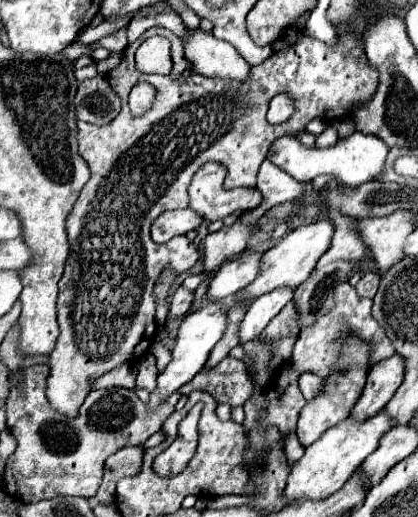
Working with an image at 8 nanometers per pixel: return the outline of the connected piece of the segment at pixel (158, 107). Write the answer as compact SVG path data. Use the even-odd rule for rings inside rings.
M151 27L151 29L147 29L131 47L125 49L125 57L121 59L121 63L119 63L115 69L111 69L111 73L107 73L107 79L109 79L113 91L121 97L121 113L119 113L111 123L107 123L107 125L93 125L93 123L85 123L85 121L79 121L79 123L77 123L77 127L79 127L79 155L87 161L87 165L89 165L89 169L91 169L91 179L89 179L87 185L83 187L83 191L81 191L81 195L79 195L79 199L77 199L77 203L75 203L75 207L73 207L69 219L67 219L67 235L69 235L69 243L71 243L71 253L69 253L69 259L67 259L67 265L65 265L63 279L61 279L61 283L59 283L57 321L59 321L59 329L61 329L61 331L59 331L55 349L53 349L51 355L49 355L49 357L51 357L51 359L49 359L51 373L49 373L49 379L47 379L47 399L49 399L49 403L53 405L53 409L61 411L63 415L69 415L69 417L77 415L81 403L85 401L85 397L87 397L87 393L89 393L89 379L91 379L91 377L99 377L99 375L103 375L103 373L115 369L115 367L121 365L123 361L137 361L137 359L141 359L141 357L147 353L147 349L149 349L149 345L151 345L151 341L153 341L153 337L155 337L155 329L157 329L157 327L155 327L153 285L155 285L155 281L157 281L161 269L171 267L171 269L175 269L177 273L181 273L181 271L191 269L191 267L197 263L199 251L197 251L197 247L195 247L194 243L188 241L185 235L173 237L173 239L166 244L153 243L151 237L149 237L149 227L151 227L151 223L159 217L159 213L171 211L171 209L185 209L185 207L189 207L189 193L187 193L187 189L189 189L189 183L191 183L193 175L195 175L205 163L215 161L215 163L221 163L221 165L227 167L227 174L223 184L225 189L255 187L259 165L265 160L265 151L267 151L269 143L271 143L273 139L277 139L277 135L299 135L299 133L305 131L305 125L307 125L311 119L323 119L325 123L341 121L343 117L351 115L351 113L357 111L361 105L365 105L367 101L371 101L371 97L375 95L377 85L379 85L379 71L377 71L377 67L373 67L373 65L369 63L369 59L365 57L365 51L363 51L361 41L359 41L353 33L349 33L349 31L337 33L337 43L335 43L335 45L321 43L321 41L317 41L315 37L311 37L307 31L303 31L303 33L299 35L299 39L297 39L291 47L287 47L287 49L283 49L283 51L279 51L279 53L273 53L273 55L267 57L263 63L251 67L249 77L247 77L245 81L241 81L241 85L245 85L247 91L239 91L239 81L233 81L233 79L209 79L209 77L191 77L191 75L189 75L189 77L183 77L183 71L185 71L185 67L187 67L187 63L183 62L187 62L186 60L181 40L176 35L173 35L169 29L165 29L165 27ZM153 35L163 35L163 37L167 37L167 39L171 41L173 69L171 69L169 75L147 77L145 73L139 73L137 69L133 69L133 55L135 55L137 47L139 47L147 37L153 37ZM137 81L147 81L147 83L151 83L151 85L159 91L159 95L157 95L157 99L155 99L151 111L145 113L143 117L133 117L131 111L129 111L129 107L127 107L127 95L129 95L131 87L133 87ZM281 91L289 93L289 95L295 99L295 113L291 115L289 121L285 121L285 123L281 123L281 125L271 125L271 123L267 123L267 119L265 119L267 105L269 105L271 97L277 95L277 93L281 93Z

